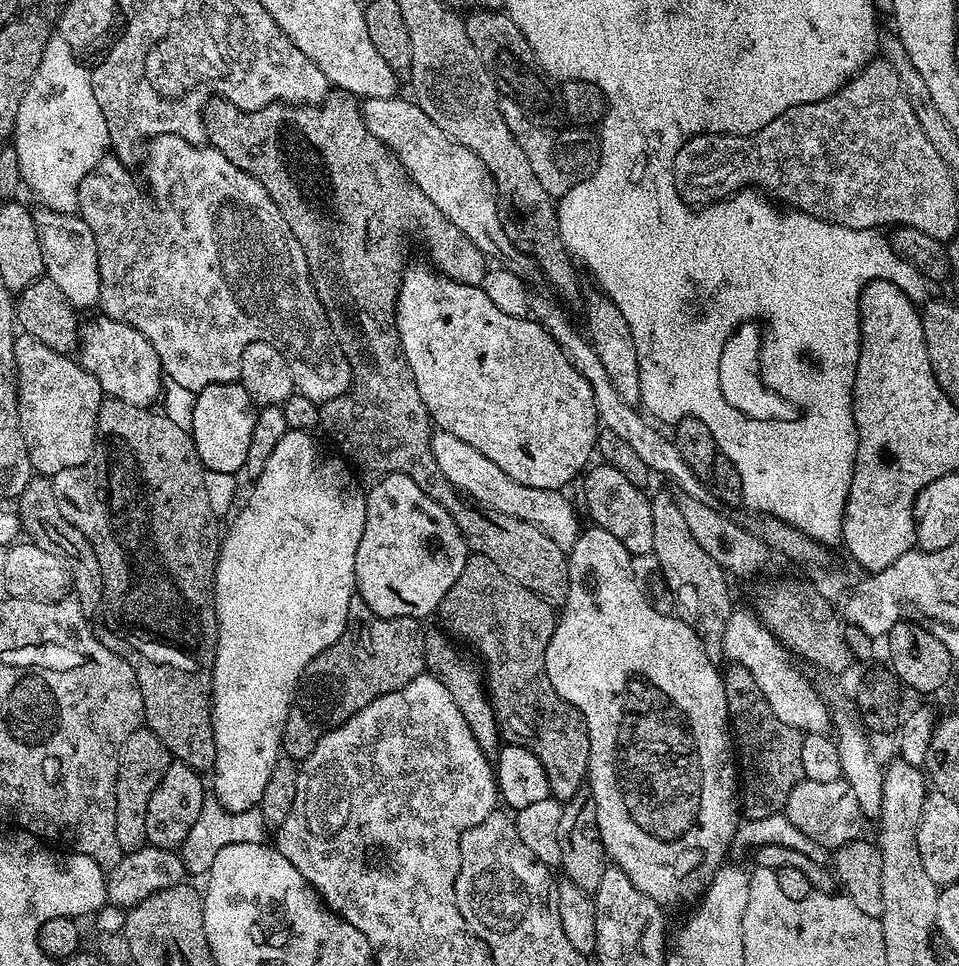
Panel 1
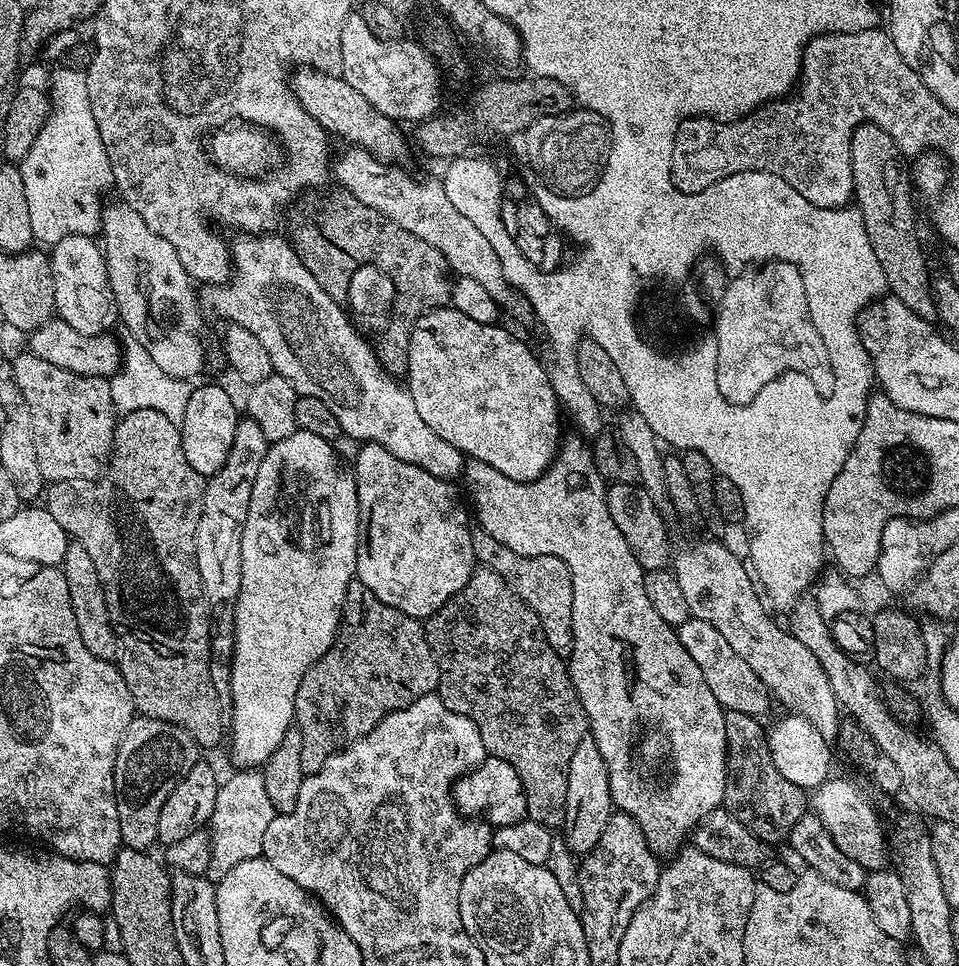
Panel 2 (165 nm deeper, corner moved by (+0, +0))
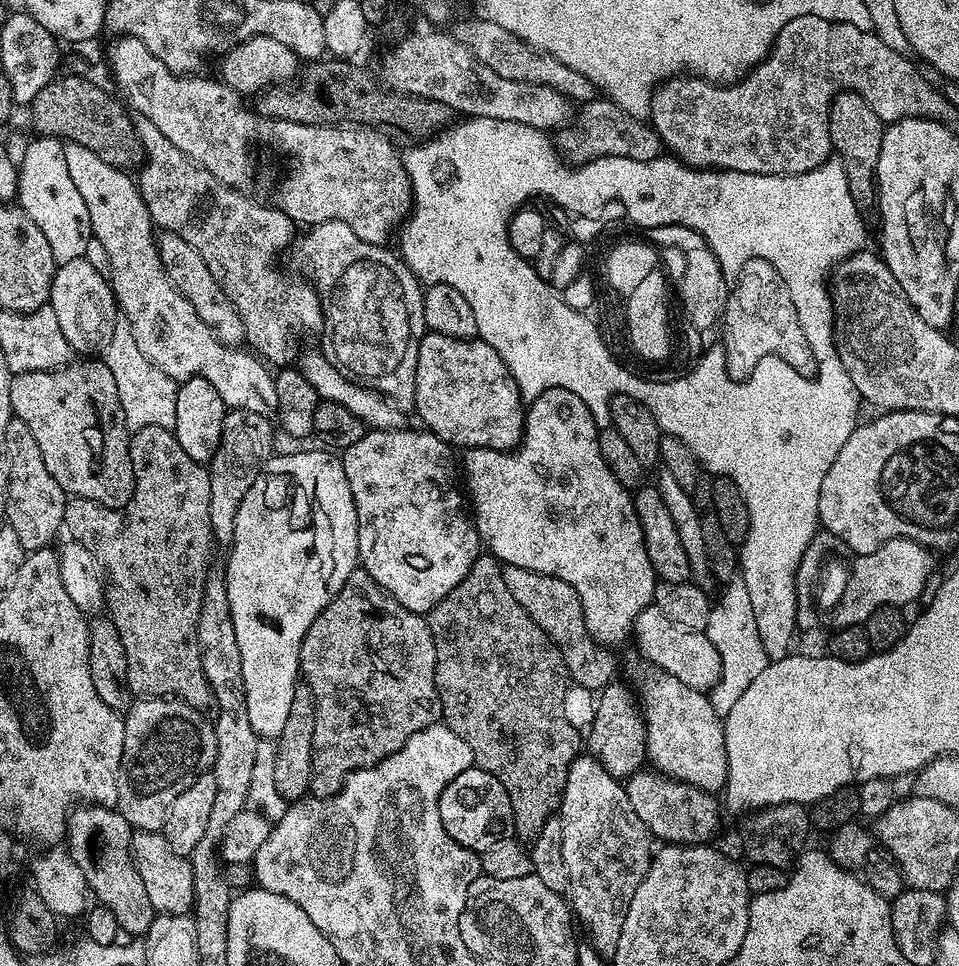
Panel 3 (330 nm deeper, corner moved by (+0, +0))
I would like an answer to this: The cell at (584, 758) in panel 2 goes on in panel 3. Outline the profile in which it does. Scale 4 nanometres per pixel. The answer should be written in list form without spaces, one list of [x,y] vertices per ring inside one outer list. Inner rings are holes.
[[[610,683],[599,693],[600,701],[596,704],[592,725],[588,732],[586,728],[586,748],[611,776],[627,778],[645,767],[646,730],[637,693],[620,683]]]

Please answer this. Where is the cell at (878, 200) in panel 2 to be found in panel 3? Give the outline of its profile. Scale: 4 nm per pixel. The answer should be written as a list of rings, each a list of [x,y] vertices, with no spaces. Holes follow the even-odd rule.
[[[842,91],[832,100],[830,114],[830,142],[835,159],[839,160],[846,174],[846,186],[850,186],[850,194],[861,210],[875,209],[878,204],[876,194],[876,163],[878,150],[882,150],[882,138],[886,127],[884,121],[870,110],[866,98],[856,92]]]

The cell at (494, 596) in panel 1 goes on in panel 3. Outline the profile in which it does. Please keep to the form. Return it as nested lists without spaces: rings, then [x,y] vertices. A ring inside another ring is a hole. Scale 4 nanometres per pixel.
[[[491,554],[477,556],[466,578],[434,605],[426,619],[434,638],[436,689],[443,723],[470,746],[473,765],[486,770],[486,774],[494,774],[506,786],[515,839],[534,841],[542,834],[542,826],[559,809],[570,766],[582,752],[581,729],[579,732],[568,721],[564,709],[570,689],[566,662],[562,662],[562,654],[558,654],[542,626],[514,602],[514,594],[506,590],[502,565]]]

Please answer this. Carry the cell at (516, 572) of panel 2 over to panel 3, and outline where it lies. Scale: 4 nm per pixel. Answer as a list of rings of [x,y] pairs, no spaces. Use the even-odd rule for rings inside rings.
[[[513,564],[503,569],[506,590],[514,594],[514,602],[542,626],[542,630],[554,642],[558,654],[562,654],[562,662],[566,662],[568,679],[580,688],[596,688],[603,690],[606,685],[613,683],[616,676],[616,660],[609,649],[592,637],[586,630],[586,622],[582,614],[582,602],[574,590],[562,578],[554,578],[550,574],[542,574],[534,570],[519,568]]]

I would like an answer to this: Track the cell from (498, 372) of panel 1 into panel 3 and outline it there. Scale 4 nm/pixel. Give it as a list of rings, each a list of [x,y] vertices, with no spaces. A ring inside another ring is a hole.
[[[428,332],[421,338],[414,412],[420,415],[427,431],[460,450],[489,448],[511,452],[524,434],[525,411],[508,367],[487,339],[459,340],[437,332]]]

